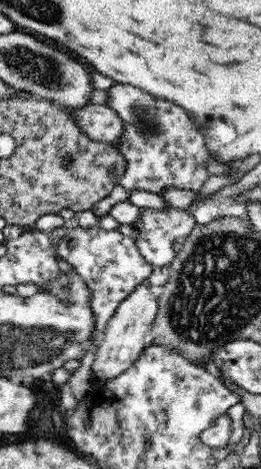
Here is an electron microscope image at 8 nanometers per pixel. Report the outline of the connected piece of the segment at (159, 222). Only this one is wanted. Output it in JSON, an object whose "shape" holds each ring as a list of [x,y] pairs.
{"shape":[[[170,207],[167,210],[155,210],[154,208],[139,208],[141,214],[139,214],[139,220],[133,222],[135,232],[132,233],[133,241],[140,249],[141,255],[145,257],[145,261],[149,264],[165,268],[170,266],[173,262],[176,254],[173,250],[173,244],[181,238],[187,238],[195,228],[196,220],[194,217],[194,211],[191,208]]]}

